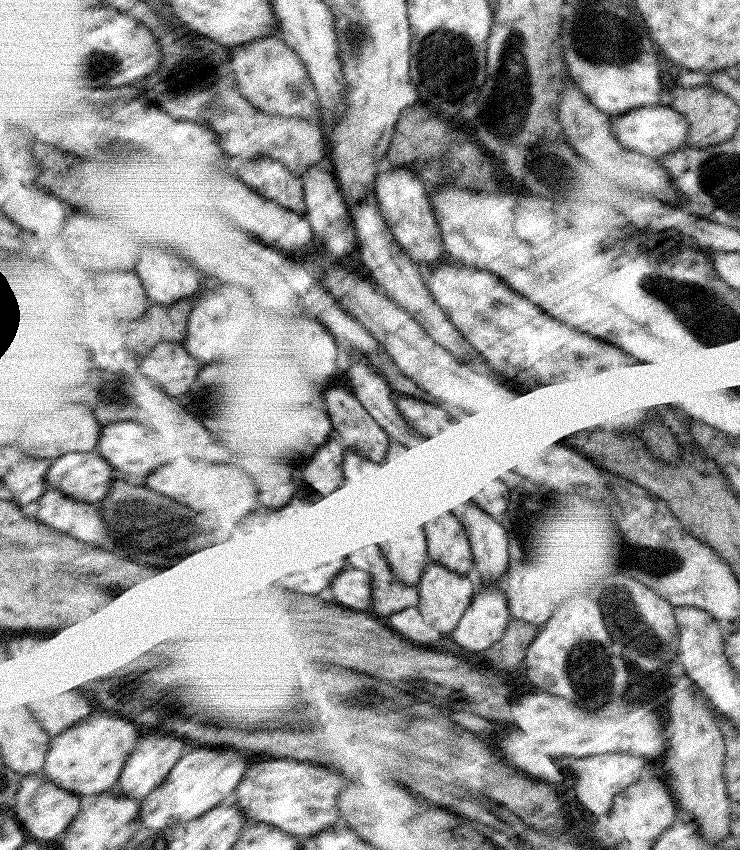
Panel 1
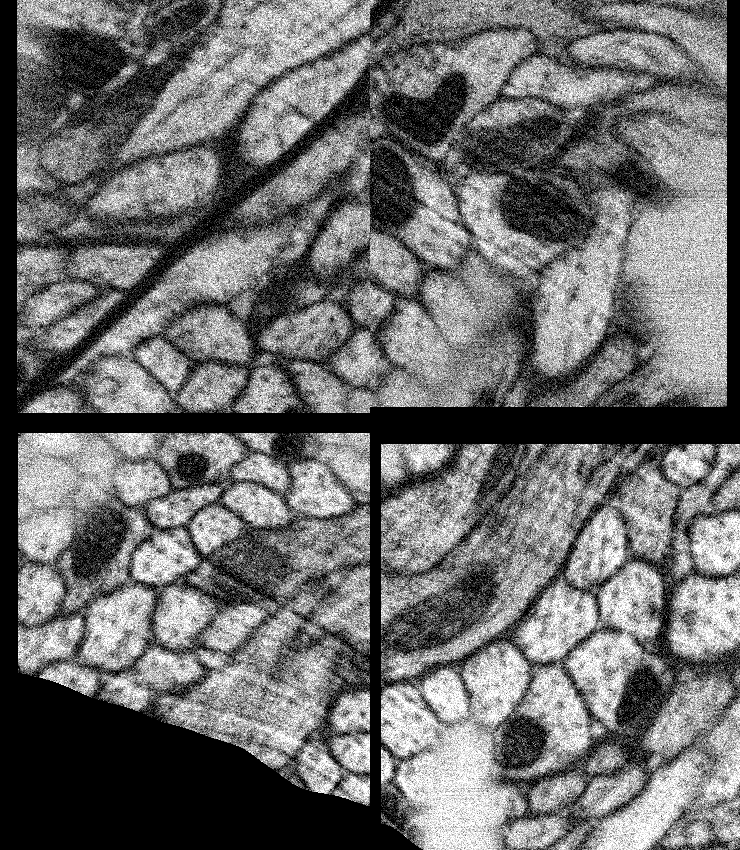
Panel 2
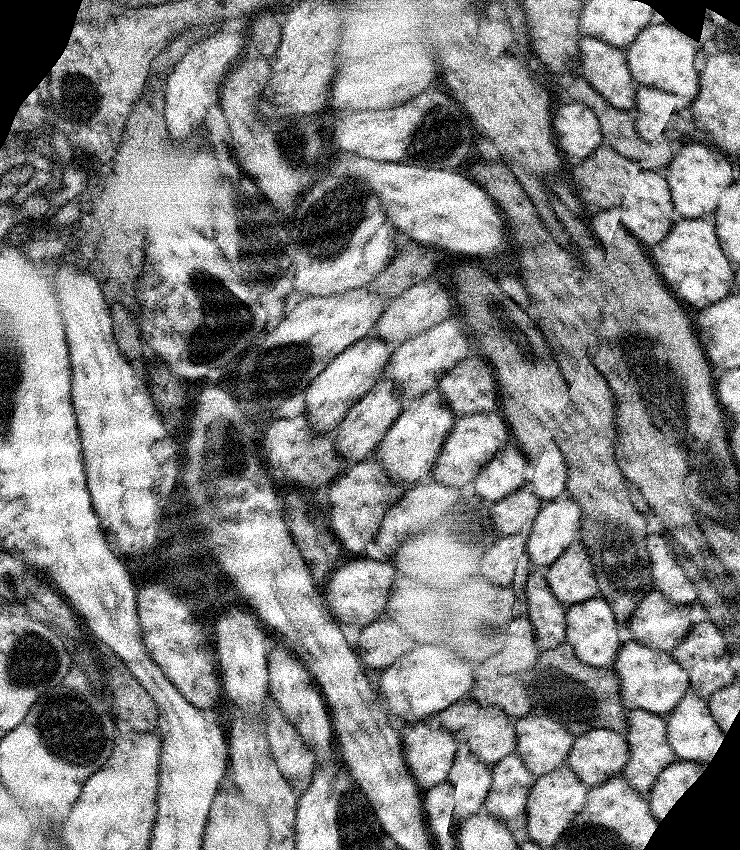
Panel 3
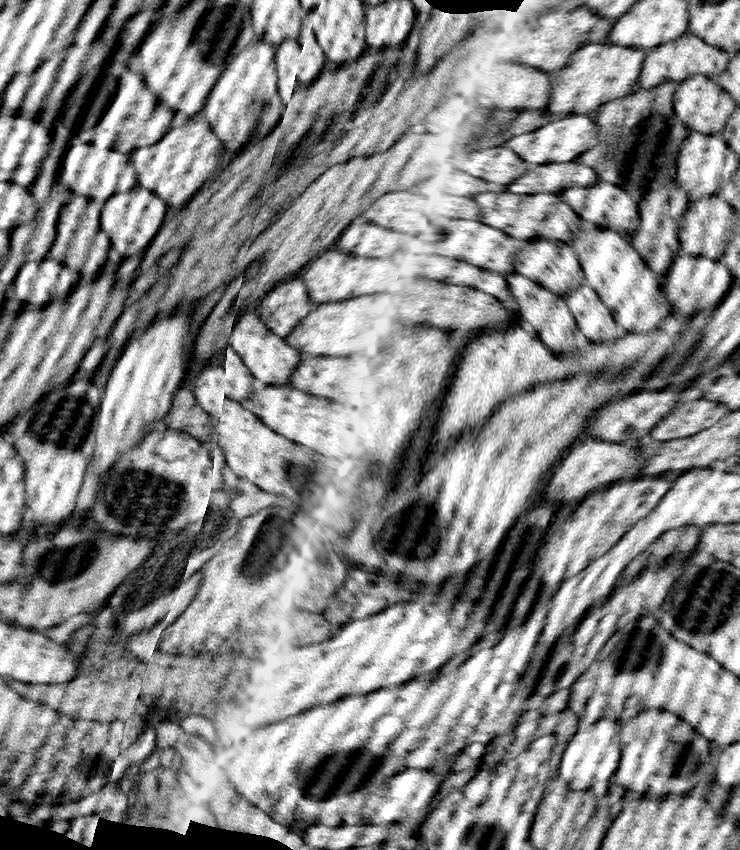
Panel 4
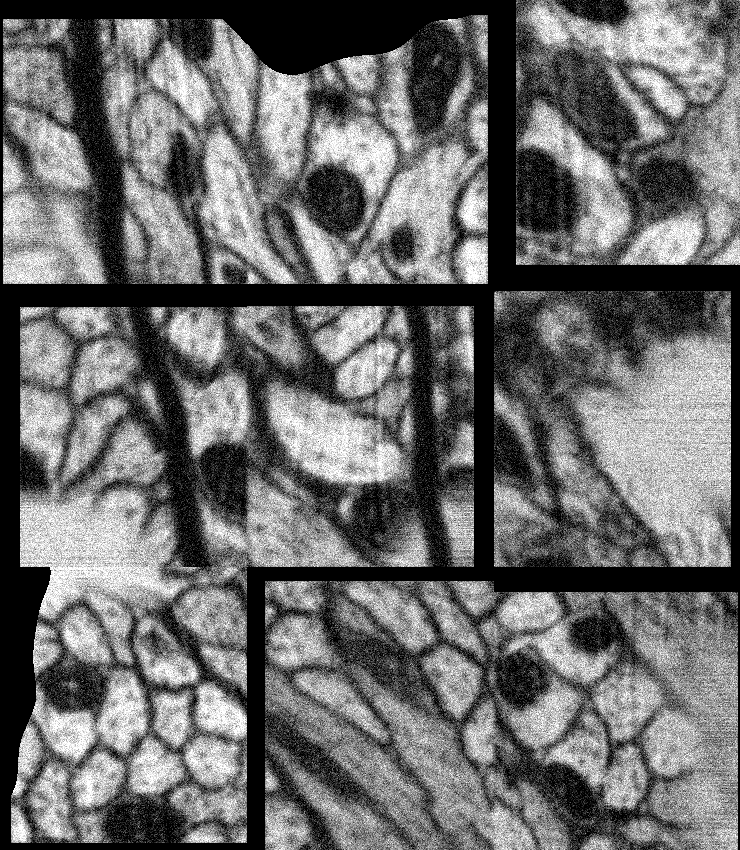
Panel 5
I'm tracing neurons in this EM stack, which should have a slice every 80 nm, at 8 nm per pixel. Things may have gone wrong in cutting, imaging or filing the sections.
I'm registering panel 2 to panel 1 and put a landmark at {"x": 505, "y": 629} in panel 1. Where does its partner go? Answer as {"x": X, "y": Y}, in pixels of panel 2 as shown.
{"x": 457, "y": 272}

